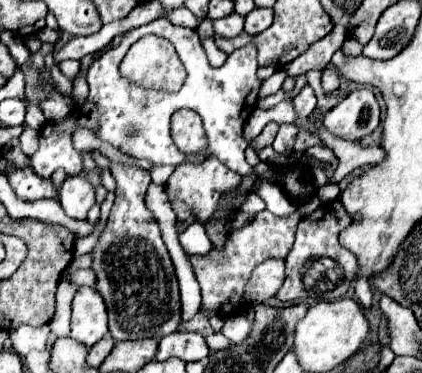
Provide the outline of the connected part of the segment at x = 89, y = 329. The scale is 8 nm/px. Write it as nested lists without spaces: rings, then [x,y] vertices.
[[[81,286],[73,298],[71,338],[79,340],[87,348],[99,342],[107,334],[107,308],[101,294],[95,288]]]

